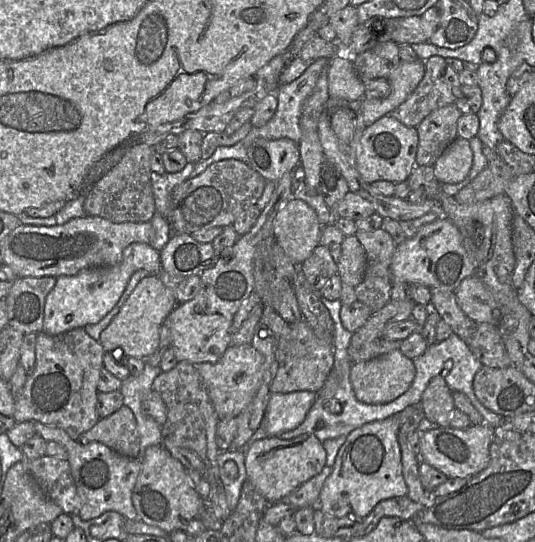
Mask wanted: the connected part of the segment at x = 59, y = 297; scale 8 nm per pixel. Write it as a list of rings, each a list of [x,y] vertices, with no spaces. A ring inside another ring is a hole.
[[[132,243],[124,249],[122,261],[115,266],[92,267],[75,275],[57,277],[55,286],[46,297],[42,332],[55,336],[98,323],[115,307],[136,271],[160,273],[159,252],[150,244]]]

